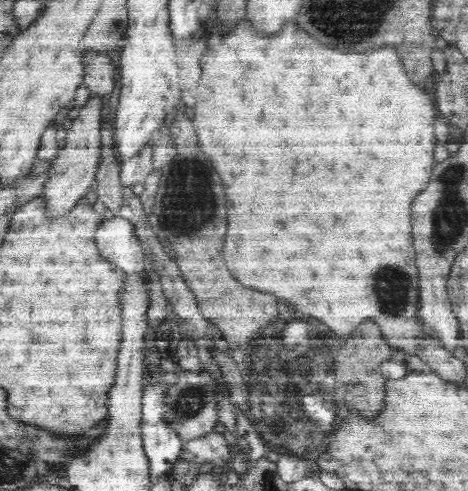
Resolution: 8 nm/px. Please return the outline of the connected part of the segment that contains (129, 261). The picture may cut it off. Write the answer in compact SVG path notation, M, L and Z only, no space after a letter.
M123 216L102 222L96 232L96 243L100 253L127 274L132 275L144 269L146 260L136 227Z

